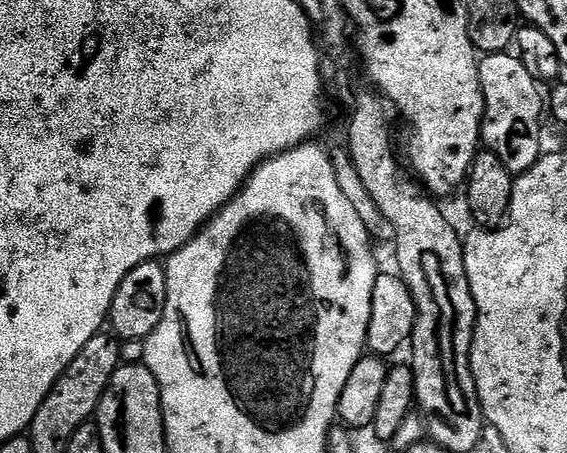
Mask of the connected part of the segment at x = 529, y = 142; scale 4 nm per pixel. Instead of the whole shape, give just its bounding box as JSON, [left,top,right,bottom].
[478,51,543,176]

